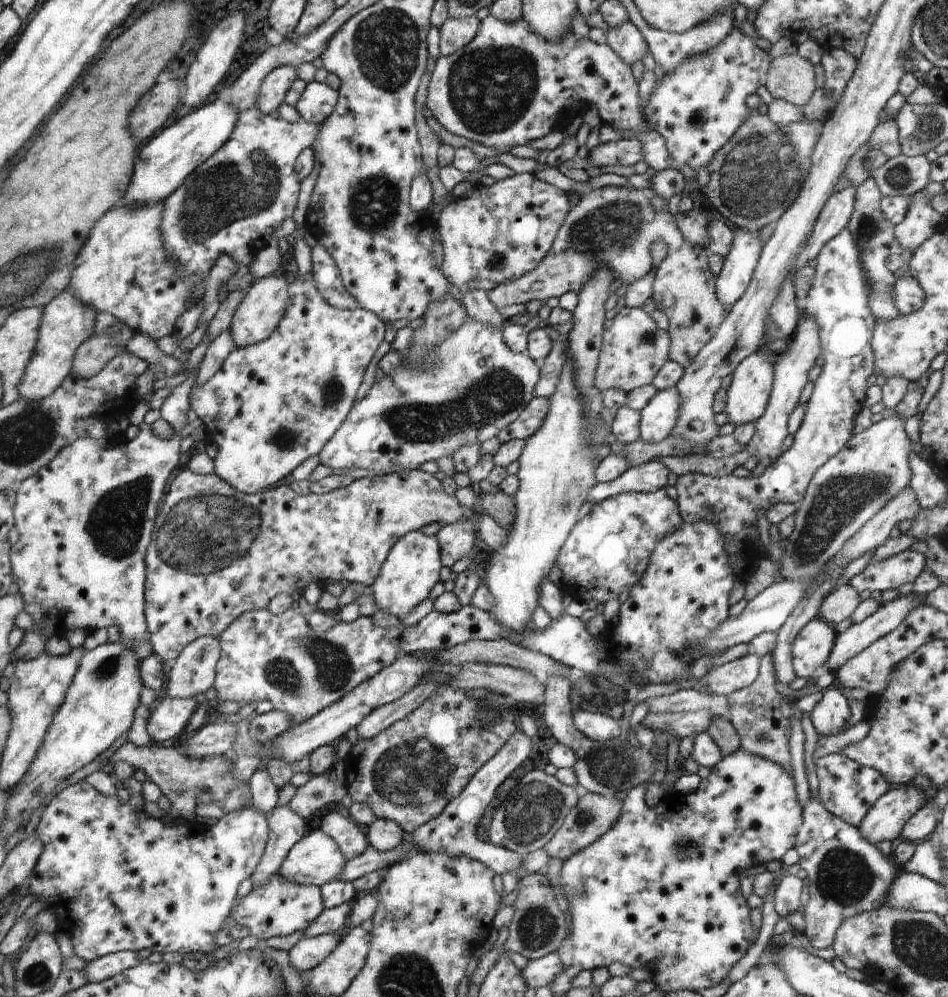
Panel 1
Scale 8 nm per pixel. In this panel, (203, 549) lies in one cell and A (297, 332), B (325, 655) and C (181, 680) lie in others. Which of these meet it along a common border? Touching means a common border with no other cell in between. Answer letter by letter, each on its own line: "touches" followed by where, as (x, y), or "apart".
A: touches (235, 487)
B: touches (240, 616)
C: touches (193, 641)

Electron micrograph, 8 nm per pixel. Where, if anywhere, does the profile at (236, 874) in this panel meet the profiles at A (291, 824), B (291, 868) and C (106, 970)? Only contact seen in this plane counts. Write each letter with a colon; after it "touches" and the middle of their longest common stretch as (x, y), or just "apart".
A: touches (265, 846)
B: apart
C: touches (111, 953)

